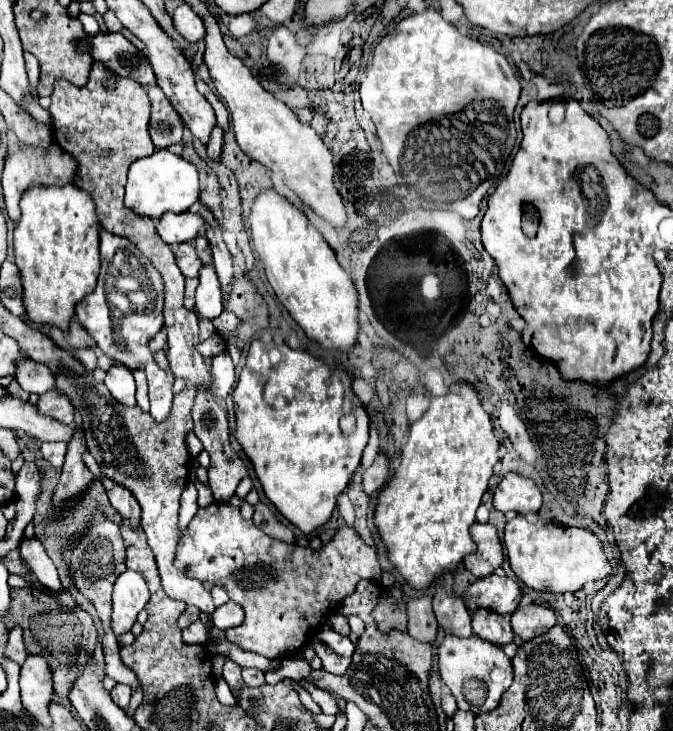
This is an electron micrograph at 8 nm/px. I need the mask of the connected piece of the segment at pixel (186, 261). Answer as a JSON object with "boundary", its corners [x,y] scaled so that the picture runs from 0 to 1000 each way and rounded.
{"boundary":[[[270,331],[267,337],[259,339],[259,350],[262,350],[262,361],[267,367],[267,372],[276,378],[276,405],[273,405],[273,419],[279,424],[288,424],[288,399],[294,391],[294,372],[300,367],[300,358],[294,353],[294,345],[288,339],[285,331]]]}

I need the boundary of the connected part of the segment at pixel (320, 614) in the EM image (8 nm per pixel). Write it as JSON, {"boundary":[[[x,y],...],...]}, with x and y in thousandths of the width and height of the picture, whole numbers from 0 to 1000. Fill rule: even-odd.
{"boundary":[[[327,687],[291,700],[279,733],[264,744],[259,772],[276,788],[330,802],[363,832],[363,851],[342,859],[336,873],[360,889],[395,900],[428,900],[455,886],[481,845],[499,837],[529,799],[538,791],[565,796],[568,782],[559,750],[541,744],[517,717],[508,717],[475,752],[464,752],[392,731],[374,711],[357,706],[357,695]]]}

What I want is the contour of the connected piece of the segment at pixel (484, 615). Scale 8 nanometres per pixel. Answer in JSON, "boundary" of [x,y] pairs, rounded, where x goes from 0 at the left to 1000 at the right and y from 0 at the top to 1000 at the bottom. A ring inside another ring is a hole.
{"boundary":[[[707,832],[704,834],[701,862],[713,873],[731,876],[731,881],[740,881],[740,884],[749,884],[749,881],[761,878],[761,873],[764,873],[758,845],[740,840],[740,837],[731,837],[725,832]]]}

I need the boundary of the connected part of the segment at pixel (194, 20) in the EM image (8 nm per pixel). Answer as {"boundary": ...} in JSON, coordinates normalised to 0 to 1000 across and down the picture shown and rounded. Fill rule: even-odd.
{"boundary":[[[267,5],[262,14],[259,14],[259,36],[267,47],[273,47],[276,55],[282,55],[285,60],[300,55],[306,49],[306,41],[303,41],[303,33],[297,27],[297,22],[279,8],[279,5]]]}

